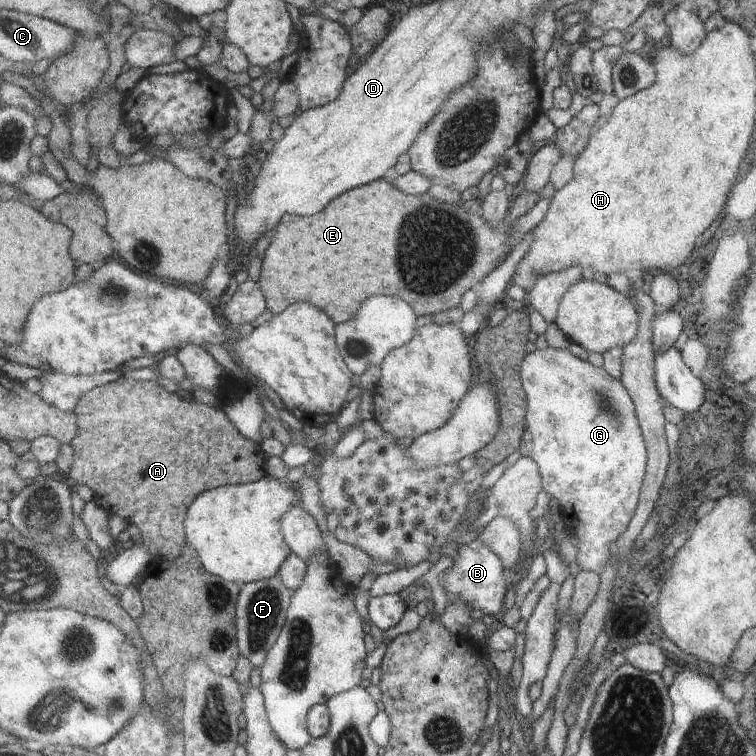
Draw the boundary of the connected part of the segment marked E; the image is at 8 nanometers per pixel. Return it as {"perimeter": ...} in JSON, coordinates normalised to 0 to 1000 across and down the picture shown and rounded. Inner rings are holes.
{"perimeter":[[[500,238],[485,245],[480,245],[475,249],[462,251],[462,254],[448,259],[438,267],[438,272],[433,272],[433,278],[427,278],[427,283],[419,283],[414,288],[396,288],[396,286],[380,286],[374,287],[370,294],[366,306],[362,307],[357,324],[353,331],[356,336],[349,340],[349,344],[344,354],[344,366],[341,374],[344,376],[348,389],[352,394],[354,409],[361,411],[365,417],[372,415],[374,407],[382,407],[388,399],[411,399],[417,405],[422,405],[425,410],[430,410],[443,429],[462,426],[478,405],[478,399],[493,389],[515,389],[515,392],[525,392],[528,397],[534,397],[544,403],[544,407],[553,414],[554,418],[567,417],[571,418],[578,413],[586,413],[597,407],[607,406],[610,402],[610,394],[618,384],[631,385],[636,378],[640,368],[647,365],[661,349],[665,347],[665,341],[671,341],[676,331],[676,312],[673,312],[673,304],[679,299],[679,294],[684,294],[689,286],[694,286],[700,278],[716,265],[716,255],[708,257],[708,254],[700,254],[700,251],[687,250],[680,258],[680,263],[673,276],[673,286],[671,291],[665,294],[663,299],[652,302],[647,299],[643,288],[639,288],[636,282],[615,280],[611,274],[601,270],[591,270],[590,267],[581,267],[578,262],[570,262],[565,255],[556,258],[540,258],[533,257],[533,253],[525,251],[512,238]]]}

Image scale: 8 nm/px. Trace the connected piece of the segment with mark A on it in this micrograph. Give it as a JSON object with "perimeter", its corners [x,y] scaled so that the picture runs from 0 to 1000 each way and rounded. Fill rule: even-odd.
{"perimeter":[[[163,496],[157,503],[130,511],[115,519],[104,530],[101,548],[103,549],[104,574],[102,574],[102,579],[93,587],[98,594],[99,611],[97,611],[89,632],[97,640],[106,639],[115,642],[123,649],[124,661],[128,663],[128,667],[134,672],[139,673],[139,677],[144,683],[163,683],[172,693],[179,693],[188,706],[185,718],[190,720],[190,724],[200,730],[200,735],[204,735],[205,742],[214,739],[229,743],[229,741],[234,741],[243,731],[246,722],[251,720],[246,710],[247,680],[251,679],[253,667],[258,664],[258,660],[265,653],[298,642],[329,640],[353,630],[351,624],[353,608],[348,608],[351,597],[347,593],[345,585],[337,585],[336,581],[327,579],[294,540],[269,534],[269,532],[263,532],[255,526],[251,529],[242,528],[233,520],[222,519],[210,511],[208,503],[194,504]]]}

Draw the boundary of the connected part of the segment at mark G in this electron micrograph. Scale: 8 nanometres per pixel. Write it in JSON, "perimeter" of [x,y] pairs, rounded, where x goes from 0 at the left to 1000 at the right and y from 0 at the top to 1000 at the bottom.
{"perimeter":[[[722,459],[717,463],[709,463],[702,468],[696,470],[689,483],[689,495],[692,513],[694,515],[697,532],[696,569],[702,574],[702,589],[700,590],[700,603],[714,616],[717,630],[717,646],[725,651],[729,657],[738,661],[738,667],[743,671],[742,680],[747,680],[753,685],[747,690],[755,706],[763,712],[763,733],[761,743],[767,755],[787,757],[792,762],[792,757],[800,751],[800,747],[807,741],[806,720],[823,709],[824,701],[828,700],[833,685],[844,665],[845,649],[851,640],[851,631],[854,615],[854,593],[852,582],[843,558],[843,552],[839,546],[839,537],[829,521],[828,512],[823,505],[808,500],[798,485],[787,485],[778,478],[763,474],[755,464],[749,460],[745,463],[734,463],[734,460]]]}

